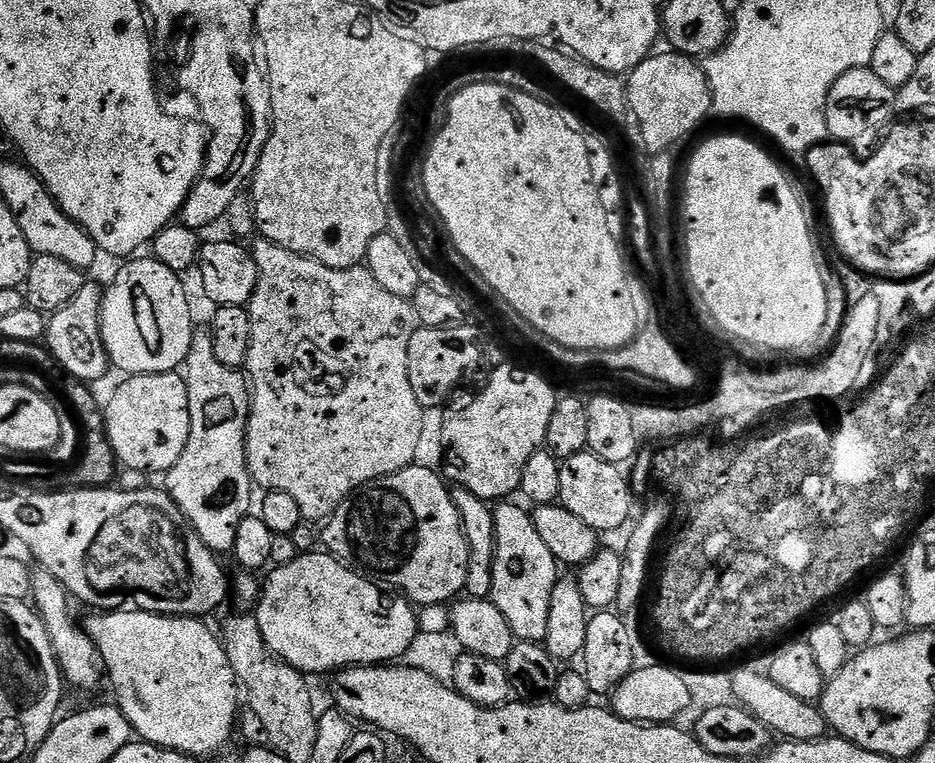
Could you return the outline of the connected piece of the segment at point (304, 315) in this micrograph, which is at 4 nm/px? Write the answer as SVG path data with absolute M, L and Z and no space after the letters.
M263 238L257 239L250 251L258 266L258 286L246 305L250 318L250 350L246 376L250 381L250 407L248 410L248 429L246 430L246 458L248 472L252 476L253 485L264 487L264 490L285 492L294 498L300 507L301 517L308 522L327 521L356 489L383 476L394 474L398 470L409 467L420 448L420 439L424 436L424 416L426 410L418 402L414 394L414 386L410 386L410 370L408 369L408 351L410 338L418 327L416 312L412 309L411 300L403 300L387 290L368 272L367 267L331 268L322 262L312 260L308 256L300 256L296 252L286 250L282 246L272 244Z

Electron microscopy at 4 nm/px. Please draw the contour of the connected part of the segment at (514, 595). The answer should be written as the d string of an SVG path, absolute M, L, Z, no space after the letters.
M512 502L497 503L494 508L496 557L490 599L498 610L502 610L502 618L506 618L517 641L543 642L550 614L550 594L556 585L554 577L557 575L558 561L554 554L550 554L546 542L542 542L538 526L534 526L532 521L532 512L527 507L519 508L516 504L508 503Z

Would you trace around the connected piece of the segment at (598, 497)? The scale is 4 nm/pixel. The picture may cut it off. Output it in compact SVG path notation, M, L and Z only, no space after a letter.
M585 450L574 454L560 466L562 486L559 503L570 510L570 514L578 514L586 526L595 528L600 534L612 532L624 523L627 525L628 515L632 512L632 488L620 472L623 471L617 465L598 458L593 452Z

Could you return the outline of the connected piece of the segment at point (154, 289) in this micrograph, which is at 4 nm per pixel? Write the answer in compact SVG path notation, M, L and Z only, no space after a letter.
M132 258L125 263L129 264L113 278L112 285L107 285L104 294L104 305L100 315L100 329L102 330L102 342L108 351L108 359L115 371L117 368L118 371L124 372L123 374L128 376L143 376L145 372L176 372L183 365L184 359L190 354L190 346L194 335L194 325L190 316L189 305L186 302L185 291L182 288L181 273L170 270L170 266L162 266L162 262L158 262L154 258L147 258L148 260L136 259L140 258Z

